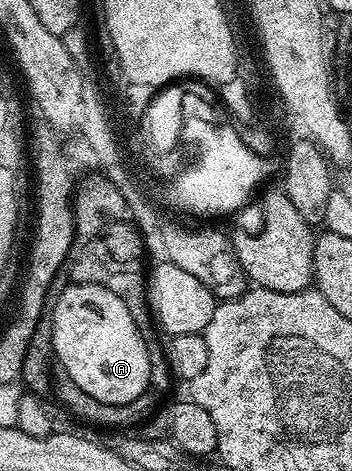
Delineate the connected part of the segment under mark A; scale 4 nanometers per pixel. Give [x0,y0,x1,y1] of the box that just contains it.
[52,282,150,408]

